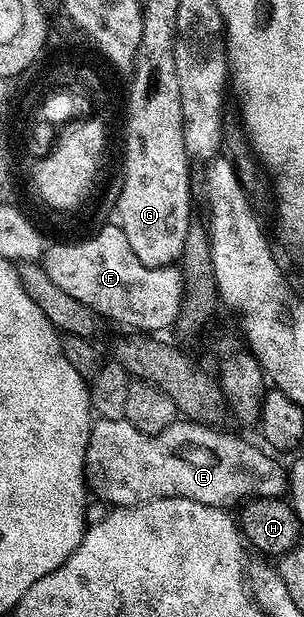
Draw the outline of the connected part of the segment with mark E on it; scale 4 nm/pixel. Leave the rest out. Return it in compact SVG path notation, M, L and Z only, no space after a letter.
M124 417L95 418L84 453L89 494L111 508L144 505L164 497L184 497L209 507L233 508L247 499L273 499L287 490L283 468L278 468L261 446L253 447L208 423L179 418L158 435L140 433Z

